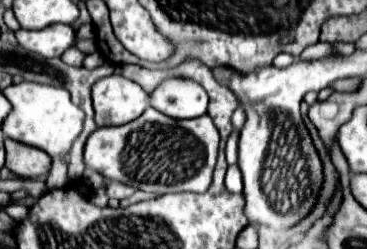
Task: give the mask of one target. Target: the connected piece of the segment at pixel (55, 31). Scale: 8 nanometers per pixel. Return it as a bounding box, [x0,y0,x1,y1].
[16,24,76,58]

